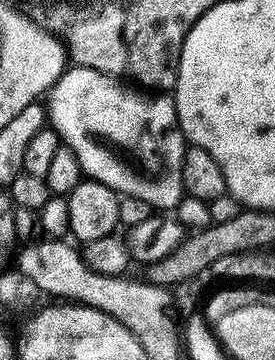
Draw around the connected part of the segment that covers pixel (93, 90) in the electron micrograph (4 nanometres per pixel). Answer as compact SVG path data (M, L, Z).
M73 65L65 69L63 76L52 86L46 102L50 107L51 129L59 134L61 143L78 156L78 162L91 181L106 184L120 196L138 196L138 200L146 200L146 204L157 211L175 211L180 199L185 197L182 164L186 139L180 131L178 107L167 93L153 96L94 68Z

